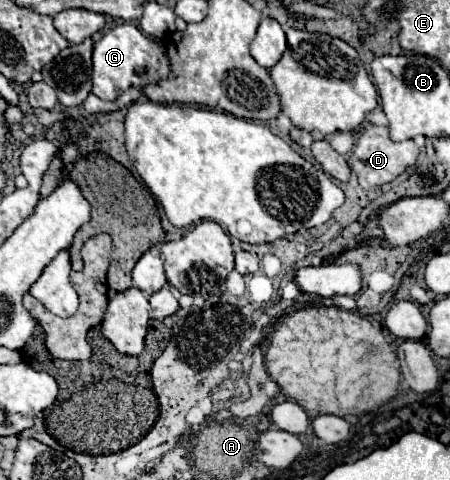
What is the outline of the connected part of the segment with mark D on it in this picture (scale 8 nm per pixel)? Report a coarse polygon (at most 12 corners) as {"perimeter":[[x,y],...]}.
{"perimeter":[[368,126],[350,154],[366,190],[398,178],[418,158],[414,140],[392,142]]}

